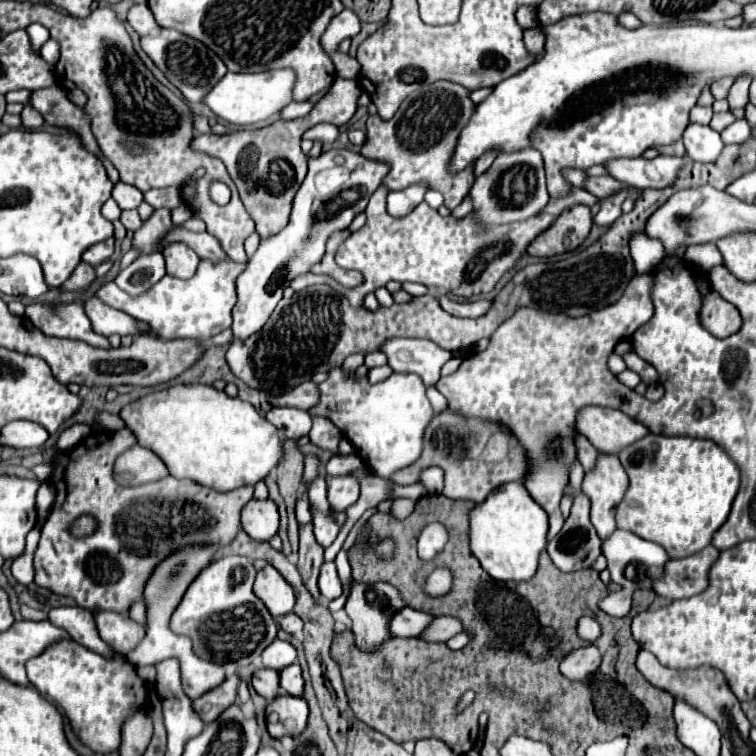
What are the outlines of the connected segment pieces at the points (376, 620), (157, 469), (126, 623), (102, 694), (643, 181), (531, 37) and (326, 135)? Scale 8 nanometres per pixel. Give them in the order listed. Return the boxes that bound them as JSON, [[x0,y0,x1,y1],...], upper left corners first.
[[345,582,405,652],[115,446,169,486],[95,610,143,656],[25,640,147,754],[605,156,687,190],[525,28,545,58],[303,124,339,146]]

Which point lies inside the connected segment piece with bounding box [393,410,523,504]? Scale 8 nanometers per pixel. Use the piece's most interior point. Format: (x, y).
(476, 457)

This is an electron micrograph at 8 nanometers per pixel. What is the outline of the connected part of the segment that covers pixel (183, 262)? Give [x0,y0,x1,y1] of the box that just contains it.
[163,242,199,278]

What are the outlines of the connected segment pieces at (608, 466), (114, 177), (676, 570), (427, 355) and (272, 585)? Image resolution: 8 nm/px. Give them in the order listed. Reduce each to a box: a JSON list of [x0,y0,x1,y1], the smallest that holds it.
[[583,456,629,540],[29,86,119,182],[655,546,719,600],[383,338,453,386],[253,566,295,618]]

